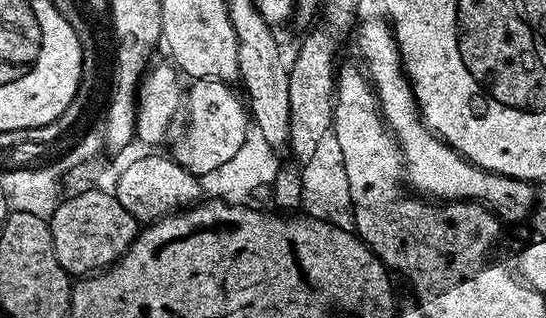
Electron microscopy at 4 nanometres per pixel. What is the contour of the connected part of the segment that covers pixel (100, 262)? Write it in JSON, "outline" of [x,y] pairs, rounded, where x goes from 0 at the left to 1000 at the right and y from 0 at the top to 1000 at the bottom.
{"outline":[[[159,594],[115,623],[88,698],[103,821],[110,821],[114,843],[130,871],[158,871],[214,827],[238,780],[256,723],[253,692],[242,682],[242,670],[234,670],[234,657],[227,657],[227,645],[220,645],[220,632],[200,597],[170,601],[170,594]]]}

